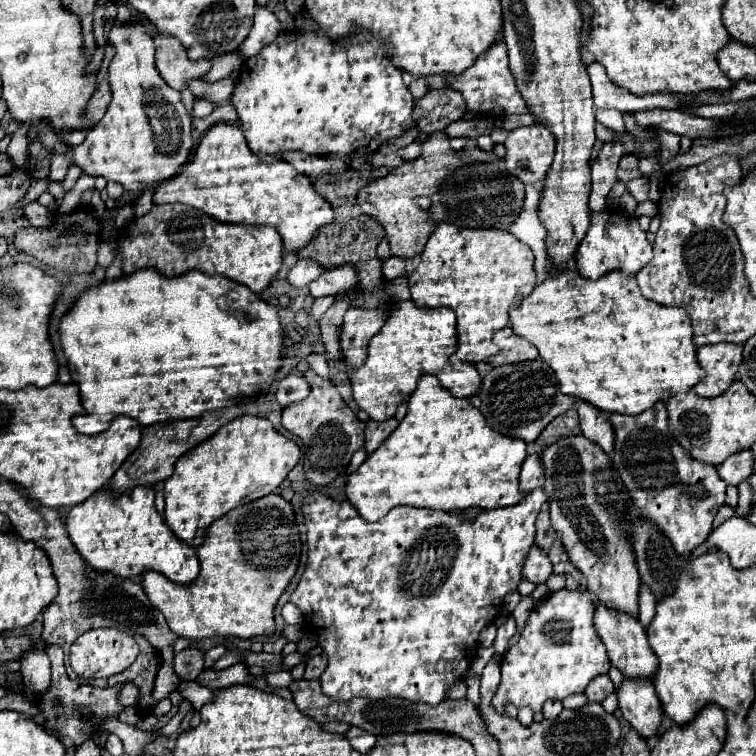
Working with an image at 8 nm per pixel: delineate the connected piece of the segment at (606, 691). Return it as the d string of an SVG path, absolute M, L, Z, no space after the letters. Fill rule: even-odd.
M601 674L587 684L585 696L589 698L589 702L603 702L613 690L615 690L615 686L613 686L611 678L607 674Z

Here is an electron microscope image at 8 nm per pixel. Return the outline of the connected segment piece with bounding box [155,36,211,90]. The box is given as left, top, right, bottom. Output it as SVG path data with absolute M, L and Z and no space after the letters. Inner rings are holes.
M159 36L157 40L159 40L159 46L155 50L155 64L157 64L159 74L171 88L183 90L189 86L191 80L203 78L209 72L211 62L189 60L179 40L171 38L169 42L165 36Z

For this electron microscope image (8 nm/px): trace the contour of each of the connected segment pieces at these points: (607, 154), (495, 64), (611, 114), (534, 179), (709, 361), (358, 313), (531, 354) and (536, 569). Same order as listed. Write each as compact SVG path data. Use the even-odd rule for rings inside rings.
M607 142L599 156L591 162L591 194L589 194L589 208L603 210L605 198L617 182L617 164L621 160L623 144Z
M495 40L471 68L467 68L463 74L445 74L445 82L449 88L461 92L465 98L469 112L481 112L491 118L505 118L511 114L527 114L529 106L525 104L523 96L517 90L515 78L509 70L509 58L507 58L507 46L503 40Z
M597 110L595 120L615 132L625 132L625 124L623 124L623 114L619 110Z
M542 124L511 130L505 140L507 172L523 184L543 182L555 154L555 138ZM525 166L531 174L525 174Z
M731 344L699 346L697 360L699 366L705 370L705 378L699 384L695 384L691 390L707 398L723 394L729 388L729 384L735 380L741 352L743 346L731 346Z
M349 308L343 320L341 358L351 366L361 366L367 356L367 342L385 324L383 308Z
M505 326L501 330L497 330L497 334L493 336L493 342L501 348L499 354L491 356L487 360L487 364L491 368L503 366L503 364L513 364L513 362L523 362L523 360L535 360L537 358L537 350L531 346L531 342L527 342L523 336L517 336L511 326Z
M535 544L529 548L529 558L523 566L523 578L527 578L533 584L541 584L547 582L547 578L553 572L553 564L549 562L547 554L541 552Z

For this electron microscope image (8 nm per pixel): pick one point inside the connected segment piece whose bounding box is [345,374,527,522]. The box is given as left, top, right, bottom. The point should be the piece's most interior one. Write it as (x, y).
(443, 456)

